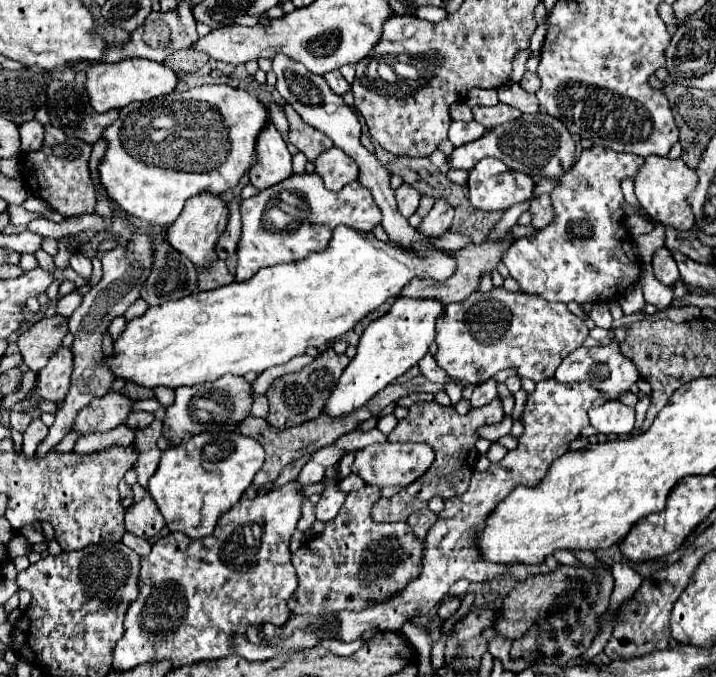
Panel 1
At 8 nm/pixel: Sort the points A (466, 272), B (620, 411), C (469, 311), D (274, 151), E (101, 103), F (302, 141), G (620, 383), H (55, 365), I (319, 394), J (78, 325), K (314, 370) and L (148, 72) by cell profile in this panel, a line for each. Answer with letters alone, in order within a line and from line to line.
A
B
C
D
E L
F
G
H
I K
J

